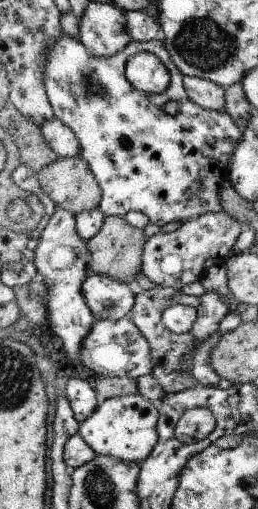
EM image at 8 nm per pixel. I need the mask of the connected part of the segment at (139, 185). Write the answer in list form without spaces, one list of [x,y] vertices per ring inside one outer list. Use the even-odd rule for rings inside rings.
[[[67,35],[50,49],[46,82],[51,103],[57,118],[73,128],[80,139],[83,146],[81,155],[88,160],[103,188],[104,202],[101,209],[107,217],[125,217],[133,211],[142,211],[155,225],[163,227],[175,220],[183,224],[204,213],[223,210],[221,188],[229,179],[227,164],[241,141],[242,133],[225,110],[209,111],[193,103],[188,98],[185,80],[186,77],[173,63],[173,56],[163,38],[158,41],[133,41],[128,49],[112,58],[95,57],[81,38],[70,38]],[[143,52],[157,54],[169,68],[172,82],[167,92],[146,94],[129,81],[129,62]],[[167,102],[177,102],[179,113],[171,116],[165,112]]]

